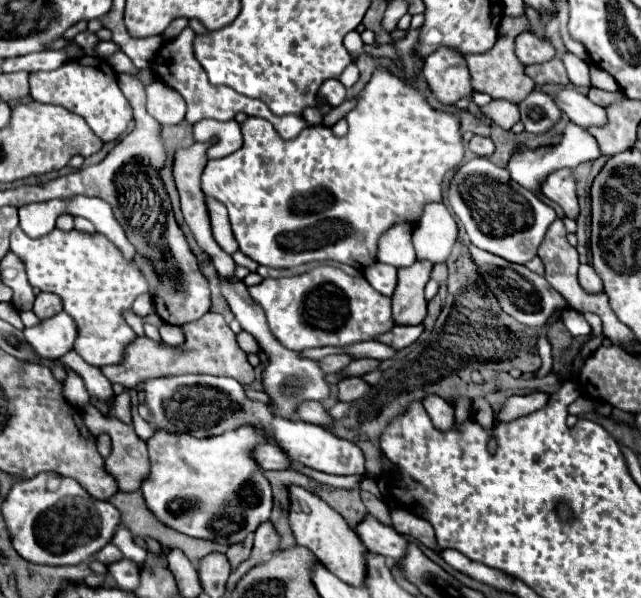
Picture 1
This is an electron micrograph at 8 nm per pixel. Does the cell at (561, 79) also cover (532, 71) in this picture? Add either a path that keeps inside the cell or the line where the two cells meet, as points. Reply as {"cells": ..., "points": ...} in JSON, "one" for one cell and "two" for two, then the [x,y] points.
{"cells":"one","points":[[547,71]]}

